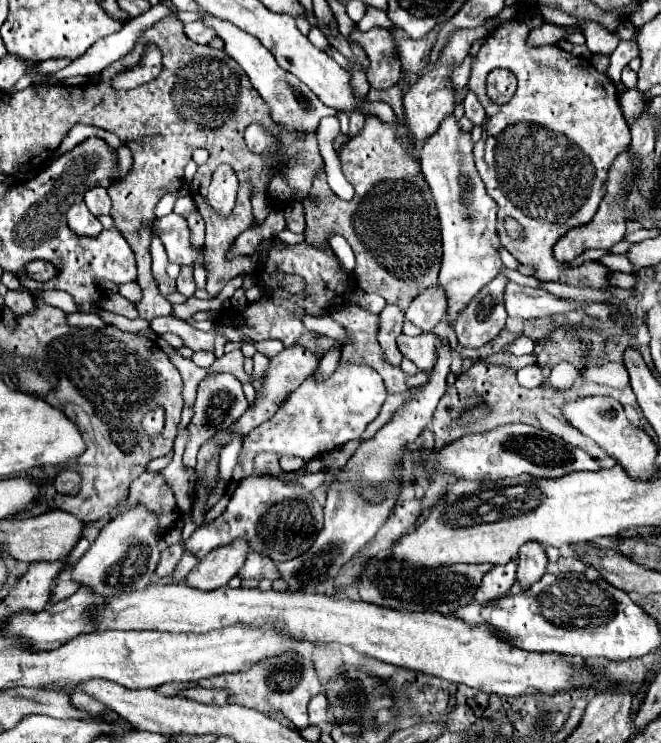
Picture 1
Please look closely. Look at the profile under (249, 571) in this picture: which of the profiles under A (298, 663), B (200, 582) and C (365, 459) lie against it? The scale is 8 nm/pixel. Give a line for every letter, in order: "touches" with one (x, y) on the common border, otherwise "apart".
A: apart
B: touches (244, 563)
C: touches (279, 570)

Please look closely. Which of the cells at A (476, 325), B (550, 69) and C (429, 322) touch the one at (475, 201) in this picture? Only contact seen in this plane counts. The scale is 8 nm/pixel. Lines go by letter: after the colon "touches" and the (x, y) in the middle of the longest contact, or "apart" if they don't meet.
A: touches (474, 297)
B: touches (488, 194)
C: touches (444, 299)

